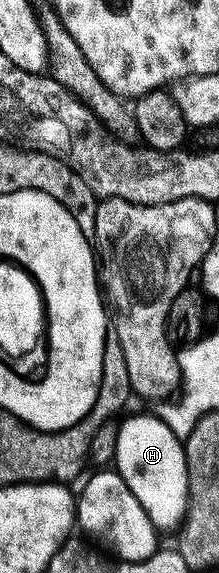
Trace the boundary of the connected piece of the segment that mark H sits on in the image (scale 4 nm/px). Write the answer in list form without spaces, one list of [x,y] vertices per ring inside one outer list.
[[[156,414],[132,416],[119,427],[115,471],[130,486],[134,498],[142,502],[156,529],[179,529],[188,510],[188,467],[181,437],[174,435]]]

